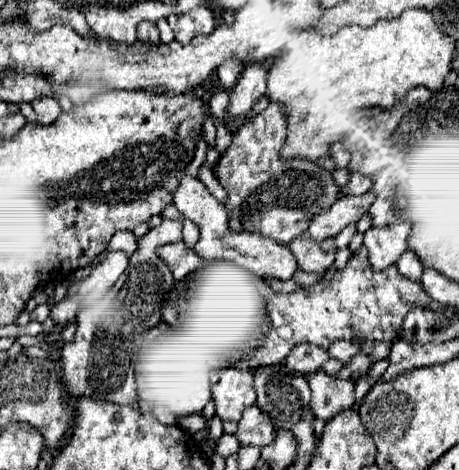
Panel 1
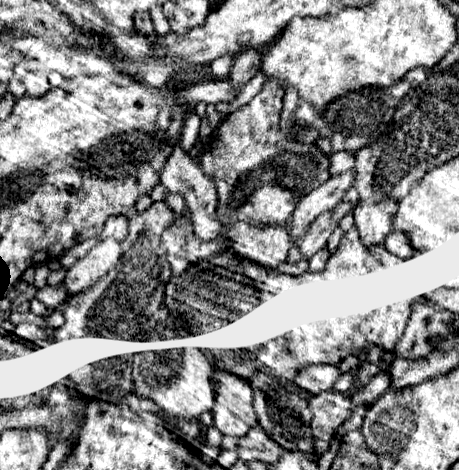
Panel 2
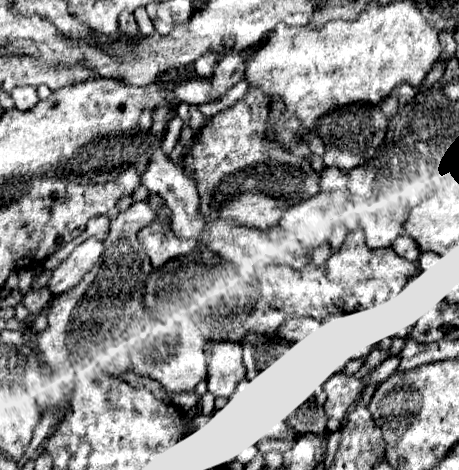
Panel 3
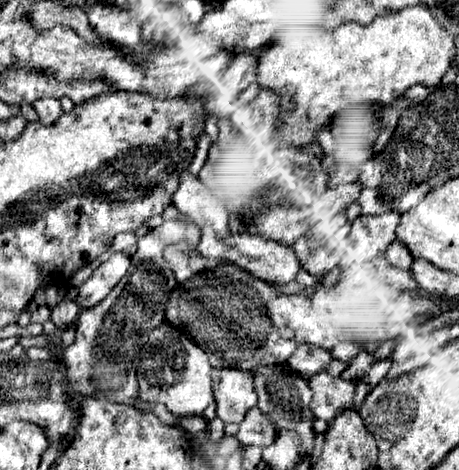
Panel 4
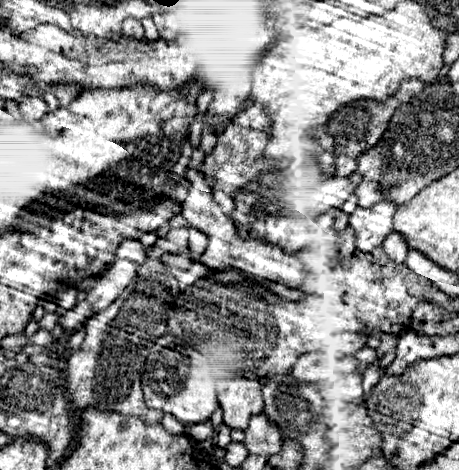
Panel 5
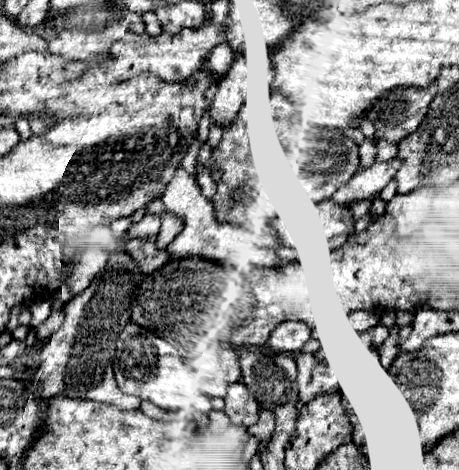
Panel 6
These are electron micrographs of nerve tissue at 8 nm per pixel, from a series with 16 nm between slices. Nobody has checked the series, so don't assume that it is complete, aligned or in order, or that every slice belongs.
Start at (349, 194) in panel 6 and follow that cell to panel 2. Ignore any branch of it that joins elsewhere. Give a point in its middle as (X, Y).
(320, 200)

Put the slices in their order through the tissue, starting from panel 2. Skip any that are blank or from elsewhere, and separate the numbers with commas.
2, 3, 4, 1, 5, 6

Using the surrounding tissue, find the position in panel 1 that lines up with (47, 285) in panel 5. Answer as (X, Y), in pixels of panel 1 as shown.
(40, 276)

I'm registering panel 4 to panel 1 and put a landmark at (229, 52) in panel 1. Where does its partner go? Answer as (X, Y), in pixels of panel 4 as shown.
(219, 41)

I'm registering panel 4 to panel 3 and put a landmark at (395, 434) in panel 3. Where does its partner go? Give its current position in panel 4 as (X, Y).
(389, 443)

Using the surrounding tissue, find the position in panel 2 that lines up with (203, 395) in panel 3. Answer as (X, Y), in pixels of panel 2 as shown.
(209, 427)

